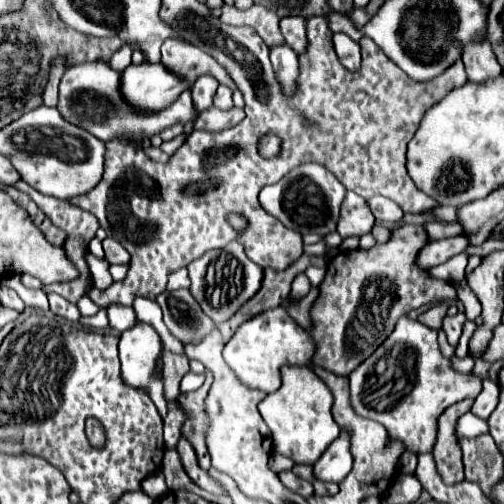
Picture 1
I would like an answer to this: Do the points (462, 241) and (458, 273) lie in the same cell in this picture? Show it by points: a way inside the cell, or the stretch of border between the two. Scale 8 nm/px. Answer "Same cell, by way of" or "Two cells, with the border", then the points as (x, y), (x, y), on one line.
Two cells, with the border (429, 271), (430, 268), (442, 265), (444, 264), (444, 262), (451, 260), (454, 256), (457, 256), (458, 254), (461, 254), (462, 252), (466, 251)

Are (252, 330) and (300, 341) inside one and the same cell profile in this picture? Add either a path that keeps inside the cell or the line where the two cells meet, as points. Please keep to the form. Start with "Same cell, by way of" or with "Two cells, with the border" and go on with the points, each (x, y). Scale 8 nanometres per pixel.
Same cell, by way of (271, 339)

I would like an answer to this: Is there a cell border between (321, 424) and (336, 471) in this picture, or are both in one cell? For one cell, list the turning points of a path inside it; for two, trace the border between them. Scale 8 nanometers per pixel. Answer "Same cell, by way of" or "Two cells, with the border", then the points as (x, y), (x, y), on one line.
Two cells, with the border (313, 465), (324, 455), (328, 446), (340, 436), (341, 430)

